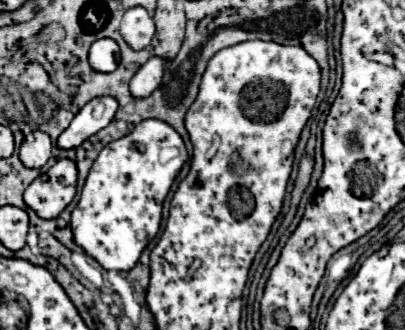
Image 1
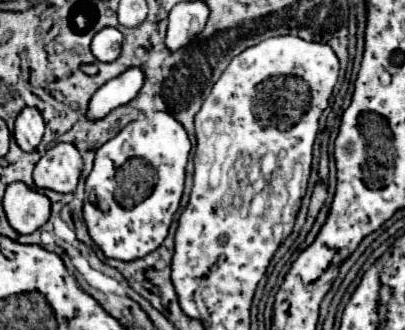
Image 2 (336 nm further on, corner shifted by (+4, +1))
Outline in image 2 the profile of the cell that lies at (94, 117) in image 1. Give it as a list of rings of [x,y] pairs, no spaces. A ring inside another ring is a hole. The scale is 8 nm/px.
[[[132,67],[128,71],[124,71],[122,75],[118,75],[116,79],[108,81],[106,85],[102,85],[90,99],[88,103],[88,111],[86,111],[86,119],[90,121],[100,121],[104,119],[112,109],[130,103],[140,87],[144,83],[144,75],[140,69]]]

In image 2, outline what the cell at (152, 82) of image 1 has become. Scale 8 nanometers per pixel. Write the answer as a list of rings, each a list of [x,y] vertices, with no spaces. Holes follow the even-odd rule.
[[[182,1],[170,11],[170,23],[166,33],[166,49],[178,51],[188,45],[202,29],[208,19],[208,7],[200,1]]]

